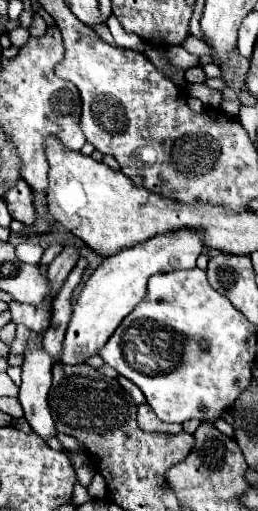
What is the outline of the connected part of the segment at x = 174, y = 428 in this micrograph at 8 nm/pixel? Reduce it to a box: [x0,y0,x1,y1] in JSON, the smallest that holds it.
[137,404,183,434]

